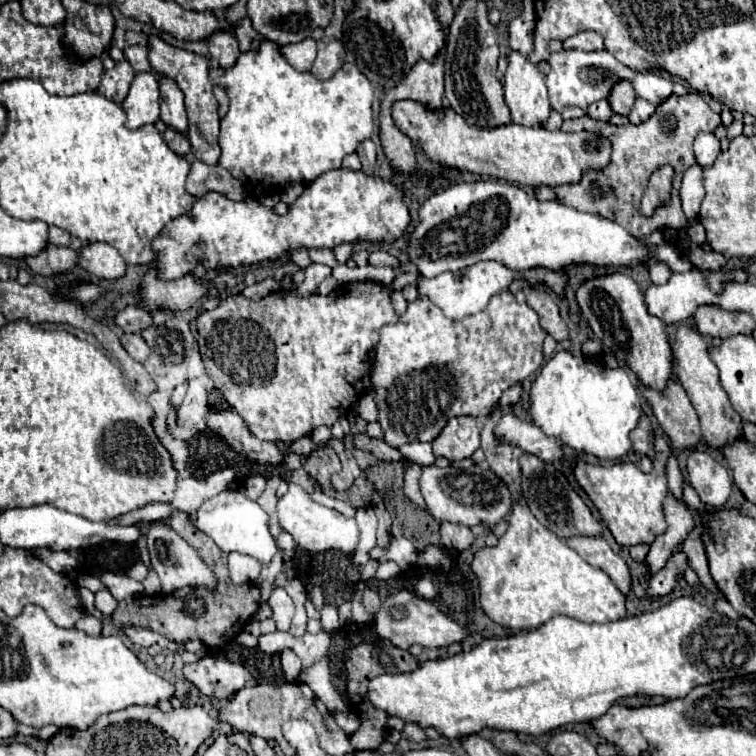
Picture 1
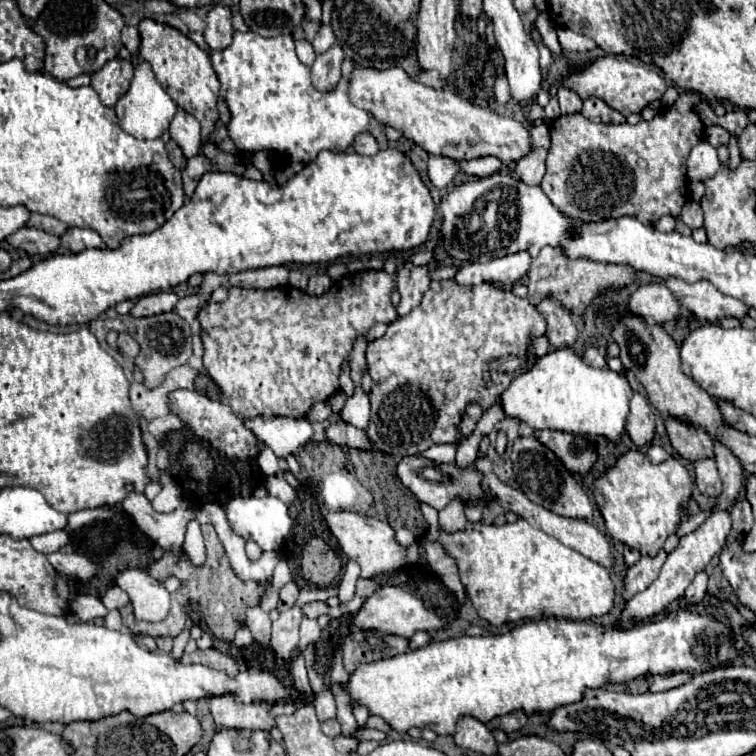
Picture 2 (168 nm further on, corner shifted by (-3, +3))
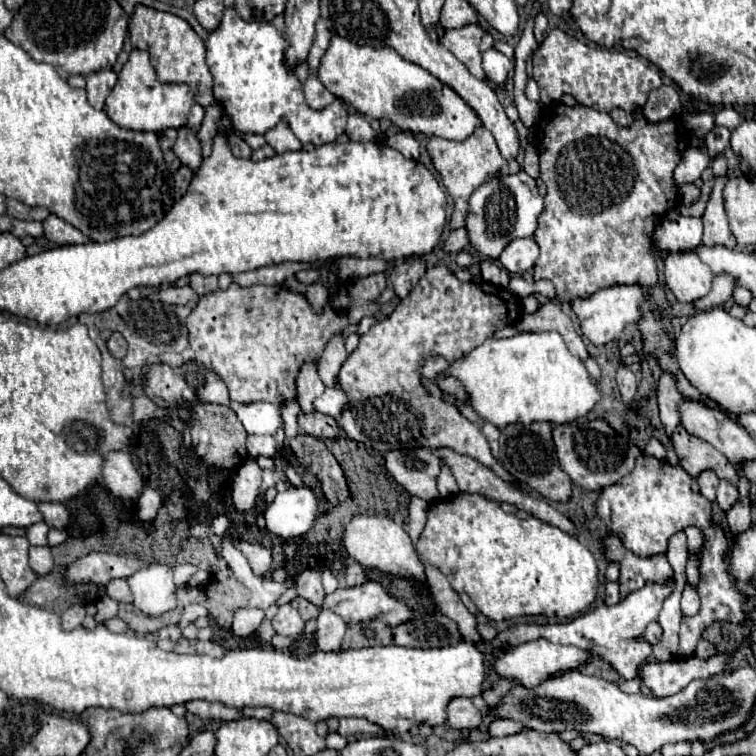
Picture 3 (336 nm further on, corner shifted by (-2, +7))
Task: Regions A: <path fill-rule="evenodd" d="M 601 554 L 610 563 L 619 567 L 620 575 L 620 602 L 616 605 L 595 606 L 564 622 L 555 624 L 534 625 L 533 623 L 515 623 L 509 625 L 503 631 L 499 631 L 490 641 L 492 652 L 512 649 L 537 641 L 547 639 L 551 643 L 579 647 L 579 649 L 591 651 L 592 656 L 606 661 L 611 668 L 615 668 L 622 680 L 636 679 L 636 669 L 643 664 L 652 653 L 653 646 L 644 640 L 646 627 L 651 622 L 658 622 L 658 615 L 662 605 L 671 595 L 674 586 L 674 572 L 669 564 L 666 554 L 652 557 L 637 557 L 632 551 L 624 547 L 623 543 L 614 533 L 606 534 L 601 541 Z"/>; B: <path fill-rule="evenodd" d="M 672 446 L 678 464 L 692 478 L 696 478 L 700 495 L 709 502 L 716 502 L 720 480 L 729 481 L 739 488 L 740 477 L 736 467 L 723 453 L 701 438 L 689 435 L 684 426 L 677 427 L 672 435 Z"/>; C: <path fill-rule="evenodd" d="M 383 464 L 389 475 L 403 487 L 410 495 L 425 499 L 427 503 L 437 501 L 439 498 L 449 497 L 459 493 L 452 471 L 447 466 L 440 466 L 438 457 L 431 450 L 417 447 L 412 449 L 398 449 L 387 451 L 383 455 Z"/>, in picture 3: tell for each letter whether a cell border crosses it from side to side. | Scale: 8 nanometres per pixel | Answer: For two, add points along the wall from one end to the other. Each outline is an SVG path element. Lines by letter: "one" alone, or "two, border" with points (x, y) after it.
A: two, border (672, 580), (664, 584), (647, 582), (620, 600)
B: two, border (695, 477), (703, 470), (709, 469), (720, 479)
C: two, border (442, 466), (436, 478), (436, 489), (440, 497)

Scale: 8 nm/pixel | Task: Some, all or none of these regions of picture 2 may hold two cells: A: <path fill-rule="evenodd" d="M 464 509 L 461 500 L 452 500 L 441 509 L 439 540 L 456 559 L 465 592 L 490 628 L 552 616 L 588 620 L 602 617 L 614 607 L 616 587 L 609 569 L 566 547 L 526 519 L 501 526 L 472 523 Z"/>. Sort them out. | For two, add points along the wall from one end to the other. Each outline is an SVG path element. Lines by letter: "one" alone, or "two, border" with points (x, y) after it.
A: two, border (469, 522), (461, 530), (452, 533), (439, 530)

